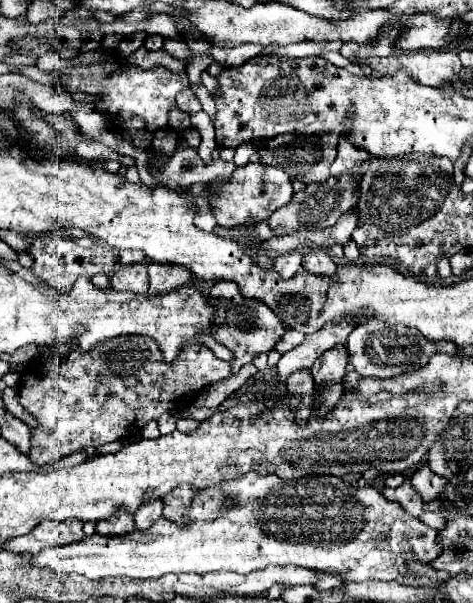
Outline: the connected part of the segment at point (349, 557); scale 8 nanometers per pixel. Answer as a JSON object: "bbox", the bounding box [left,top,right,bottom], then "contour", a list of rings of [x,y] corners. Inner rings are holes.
{"bbox":[33,475,443,581],"contour":[[[243,475],[231,483],[219,483],[223,491],[199,491],[191,501],[189,523],[177,525],[165,517],[147,531],[131,531],[123,537],[91,535],[79,543],[51,547],[33,557],[33,565],[47,567],[57,573],[79,573],[87,579],[101,577],[135,577],[155,579],[165,573],[209,573],[209,571],[233,571],[251,573],[265,569],[267,565],[299,565],[307,569],[327,571],[347,581],[391,581],[405,575],[407,563],[429,563],[441,555],[443,545],[437,541],[435,529],[427,527],[421,519],[411,517],[399,503],[387,501],[375,487],[353,487],[341,477],[311,475],[301,479],[279,479],[277,475]],[[225,501],[233,501],[235,507],[221,511]]]}

